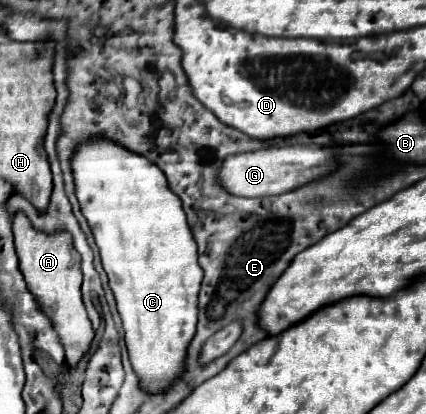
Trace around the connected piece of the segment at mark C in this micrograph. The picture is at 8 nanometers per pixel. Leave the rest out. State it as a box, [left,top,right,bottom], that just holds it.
[72,139,202,393]

